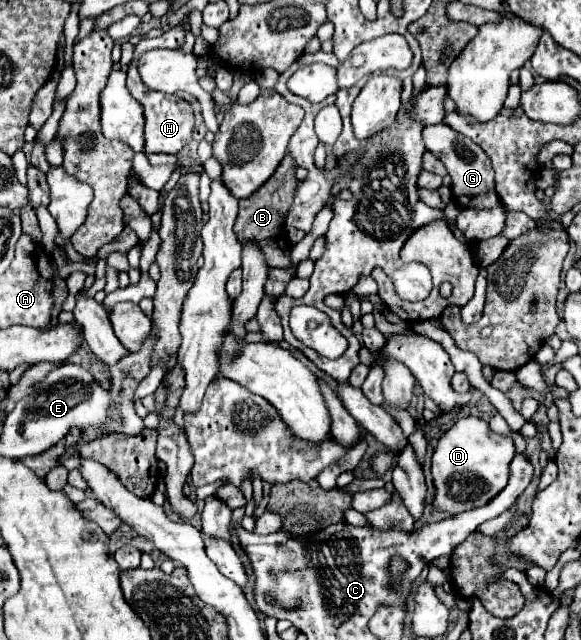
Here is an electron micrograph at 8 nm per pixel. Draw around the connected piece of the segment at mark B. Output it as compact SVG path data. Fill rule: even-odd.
M285 156L281 166L277 168L277 174L273 174L273 178L269 178L269 182L265 182L265 186L261 186L261 190L257 190L257 194L251 194L249 198L239 200L239 216L235 222L235 232L237 238L249 240L255 238L261 248L265 250L265 258L269 266L279 266L279 268L287 268L291 266L291 246L285 240L285 226L283 226L283 218L293 202L293 194L299 186L299 180L295 178L295 170L297 164L293 162L291 156Z

